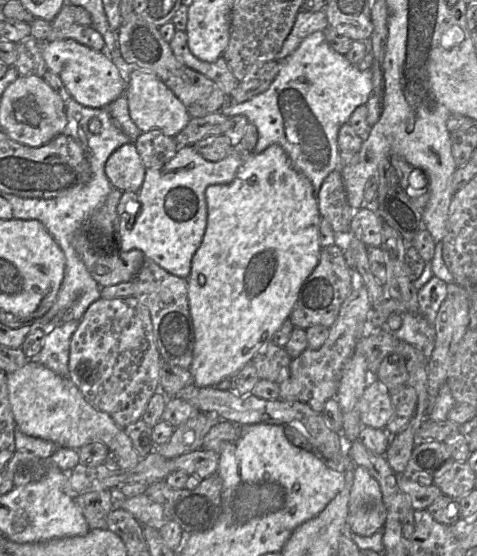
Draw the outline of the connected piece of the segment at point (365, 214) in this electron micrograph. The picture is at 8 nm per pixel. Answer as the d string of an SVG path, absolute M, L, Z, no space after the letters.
M369 208L353 211L350 232L367 247L378 247L382 243L383 219Z

